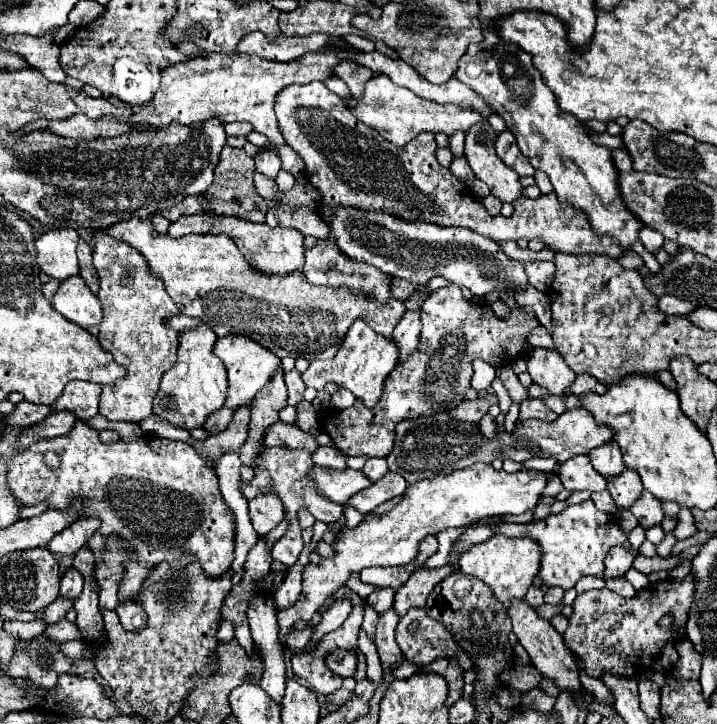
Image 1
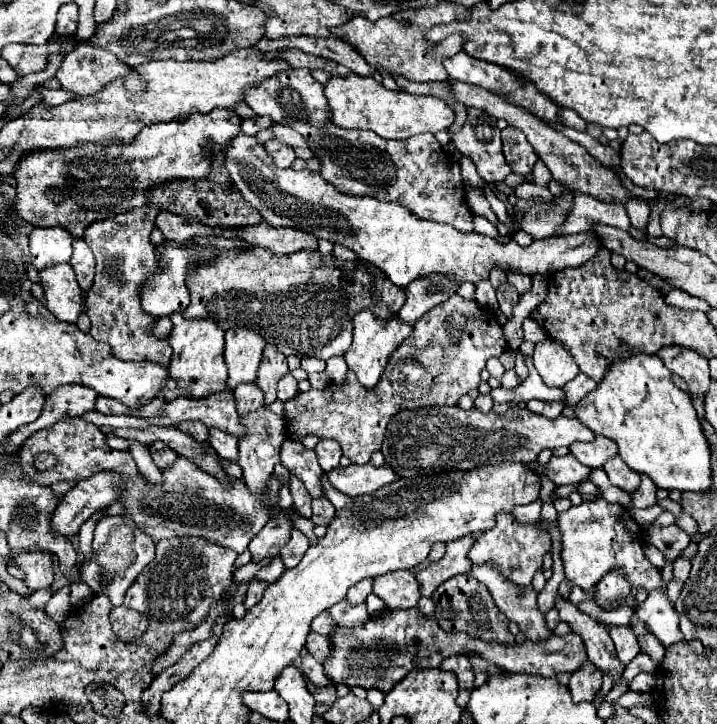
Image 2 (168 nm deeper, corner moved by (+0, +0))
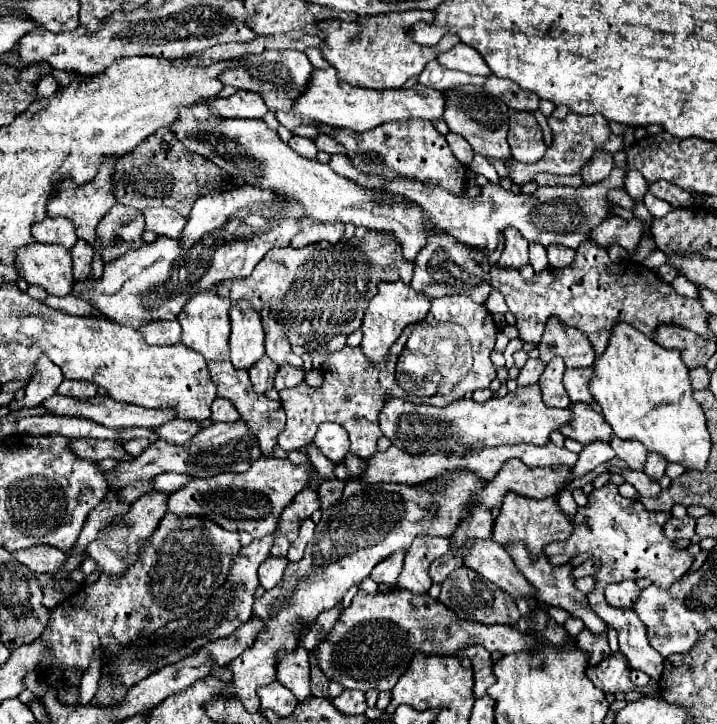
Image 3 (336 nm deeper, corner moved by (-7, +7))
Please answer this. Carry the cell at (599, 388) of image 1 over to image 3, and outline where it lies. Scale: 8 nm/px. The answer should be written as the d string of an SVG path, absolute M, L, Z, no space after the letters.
M566 369L564 375L564 389L570 397L570 401L582 401L592 403L592 393L588 391L588 383L592 377L592 369Z

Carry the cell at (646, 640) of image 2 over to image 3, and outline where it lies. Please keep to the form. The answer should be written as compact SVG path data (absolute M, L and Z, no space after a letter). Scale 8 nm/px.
M620 581L620 583L614 583L614 585L606 587L606 601L612 607L630 609L632 603L636 601L636 595L640 595L640 589L638 589L636 581Z

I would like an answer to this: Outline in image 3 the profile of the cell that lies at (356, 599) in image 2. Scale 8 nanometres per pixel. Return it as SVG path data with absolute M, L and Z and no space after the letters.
M392 553L388 559L382 559L374 569L372 569L372 579L376 583L388 583L388 585L396 585L400 573L404 567L404 553Z

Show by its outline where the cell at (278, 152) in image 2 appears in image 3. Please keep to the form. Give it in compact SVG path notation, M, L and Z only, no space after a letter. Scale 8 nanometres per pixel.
M292 137L290 139L290 143L288 143L298 155L302 155L302 157L306 157L306 159L316 159L316 153L318 153L318 149L316 149L316 145L314 145L314 141L312 139L306 139L306 137Z

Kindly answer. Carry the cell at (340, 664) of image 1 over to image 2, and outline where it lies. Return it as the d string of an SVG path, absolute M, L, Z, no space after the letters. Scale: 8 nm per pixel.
M309 634L307 636L307 650L309 654L313 654L315 660L319 660L321 664L327 662L327 658L331 656L331 644L329 644L329 638L327 636L321 636L321 634Z

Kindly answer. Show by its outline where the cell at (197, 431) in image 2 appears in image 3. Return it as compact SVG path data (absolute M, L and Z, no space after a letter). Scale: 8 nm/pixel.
M172 419L166 421L158 427L154 427L156 437L160 437L166 443L186 443L188 439L192 439L198 433L200 425L196 423L184 423L182 419Z

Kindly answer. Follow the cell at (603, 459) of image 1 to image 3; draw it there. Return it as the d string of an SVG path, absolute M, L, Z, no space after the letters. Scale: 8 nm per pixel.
M570 403L568 409L572 411L572 419L560 427L564 437L572 437L582 445L588 445L596 439L610 441L612 429L600 413L592 411L588 403Z

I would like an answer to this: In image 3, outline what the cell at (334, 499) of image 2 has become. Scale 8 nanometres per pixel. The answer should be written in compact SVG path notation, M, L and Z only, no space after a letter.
M314 443L306 445L306 455L308 455L310 463L316 467L316 471L318 471L322 477L334 479L334 467L336 467L336 465L334 465L330 459L326 459L326 457L314 447Z

